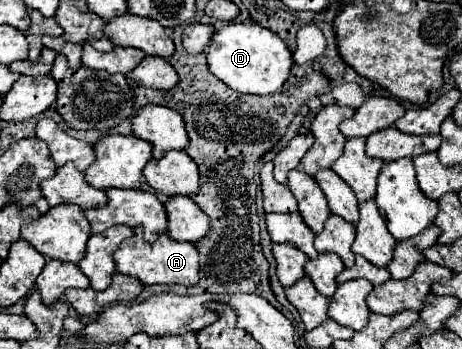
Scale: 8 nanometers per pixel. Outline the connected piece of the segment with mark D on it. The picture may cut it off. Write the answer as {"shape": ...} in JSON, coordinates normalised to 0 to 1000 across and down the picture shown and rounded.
{"shape":[[[556,66],[483,72],[461,95],[444,158],[452,203],[513,266],[552,266],[552,272],[595,266],[621,232],[626,198],[634,186],[630,146],[613,123],[613,112]]]}

